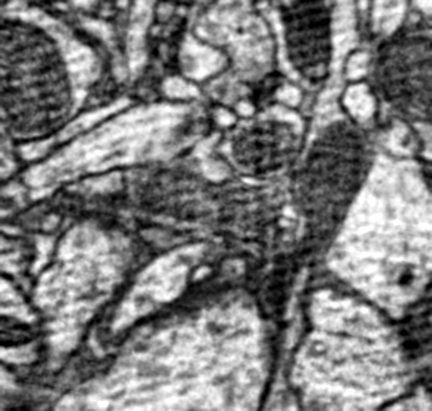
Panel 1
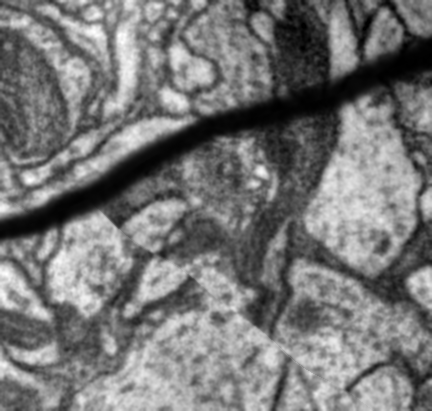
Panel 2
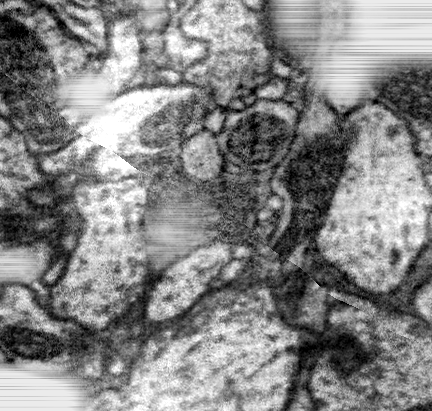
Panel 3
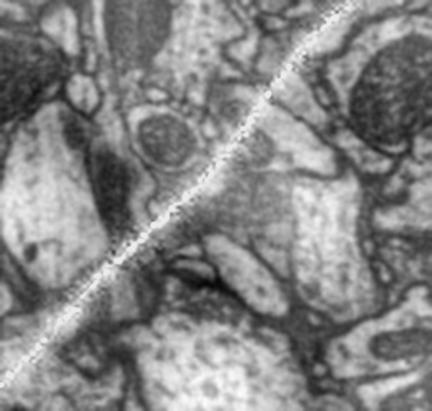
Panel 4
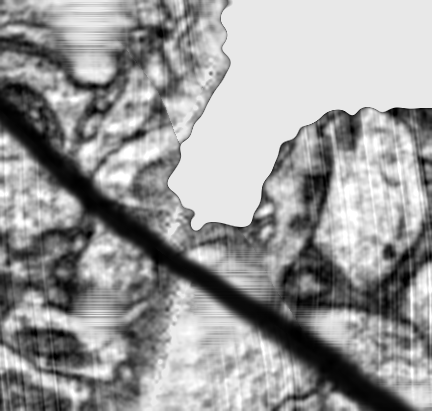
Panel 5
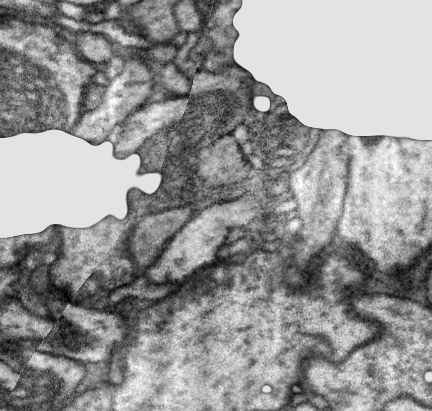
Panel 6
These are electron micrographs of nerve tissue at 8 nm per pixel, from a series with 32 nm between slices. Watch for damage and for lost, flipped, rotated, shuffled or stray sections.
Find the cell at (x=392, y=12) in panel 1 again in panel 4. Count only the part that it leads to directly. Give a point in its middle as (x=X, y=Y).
(x=59, y=23)

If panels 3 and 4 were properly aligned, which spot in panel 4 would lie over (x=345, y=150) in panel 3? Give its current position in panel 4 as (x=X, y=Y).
(x=80, y=150)

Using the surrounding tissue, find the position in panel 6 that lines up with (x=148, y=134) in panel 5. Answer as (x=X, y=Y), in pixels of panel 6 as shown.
(x=149, y=108)

